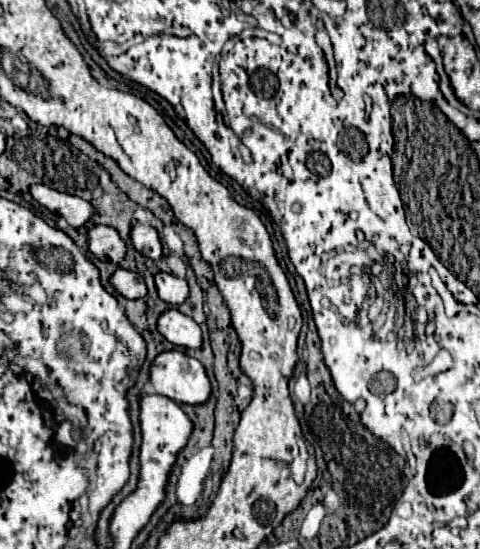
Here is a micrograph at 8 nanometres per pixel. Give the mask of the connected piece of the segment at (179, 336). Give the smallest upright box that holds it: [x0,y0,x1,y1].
[156,309,202,349]

